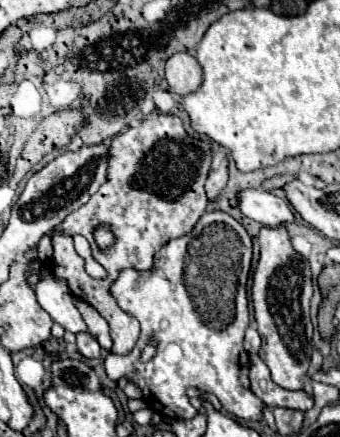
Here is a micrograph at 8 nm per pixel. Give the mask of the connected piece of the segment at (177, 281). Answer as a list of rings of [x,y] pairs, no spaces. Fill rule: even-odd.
[[[211,210],[199,218],[189,234],[185,234],[183,238],[173,238],[171,242],[167,242],[167,246],[163,246],[163,250],[157,250],[151,270],[121,270],[117,280],[111,284],[111,294],[125,312],[139,320],[141,336],[129,354],[109,354],[105,358],[107,376],[111,380],[127,376],[143,390],[143,400],[151,410],[175,420],[189,420],[197,414],[185,394],[187,386],[195,386],[203,392],[215,394],[221,400],[223,408],[241,420],[261,420],[263,402],[259,402],[259,398],[255,398],[255,394],[249,390],[249,354],[243,348],[243,336],[249,326],[245,296],[249,268],[251,238],[247,230],[227,212]],[[151,334],[155,334],[155,338],[159,340],[157,354],[149,362],[137,362],[141,348],[147,344]]]

